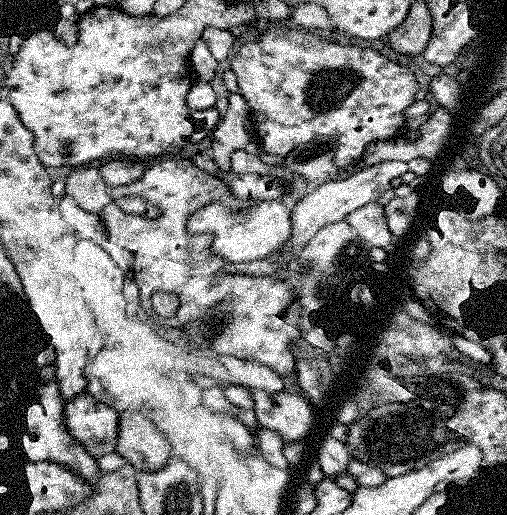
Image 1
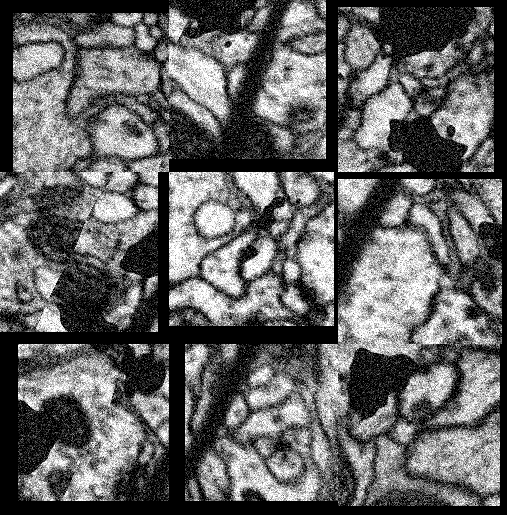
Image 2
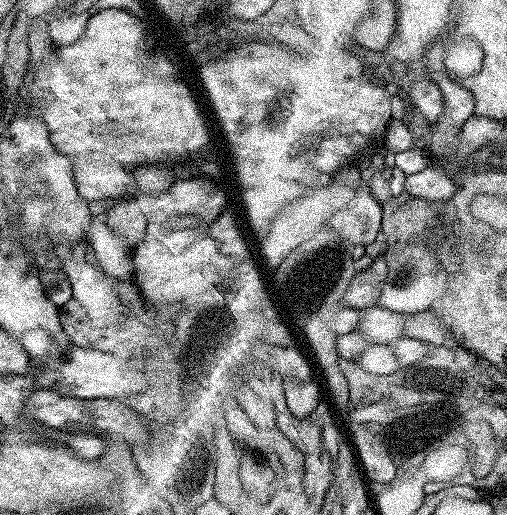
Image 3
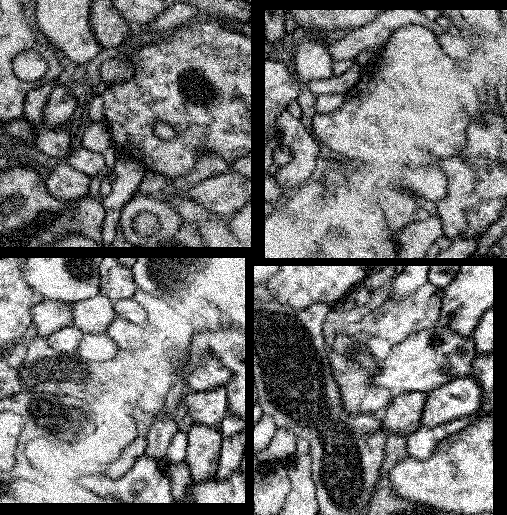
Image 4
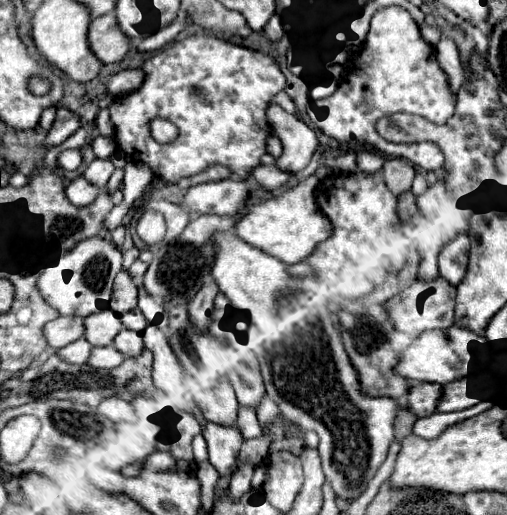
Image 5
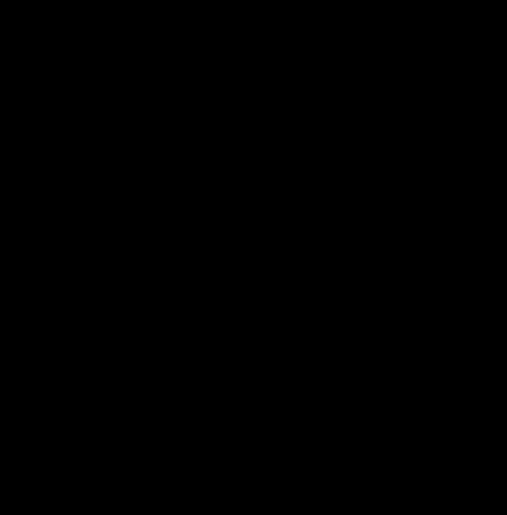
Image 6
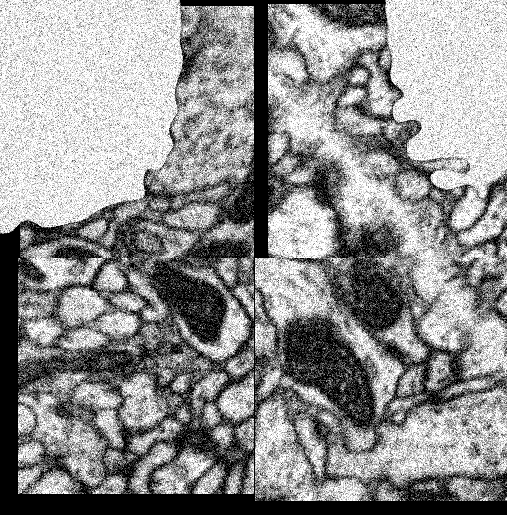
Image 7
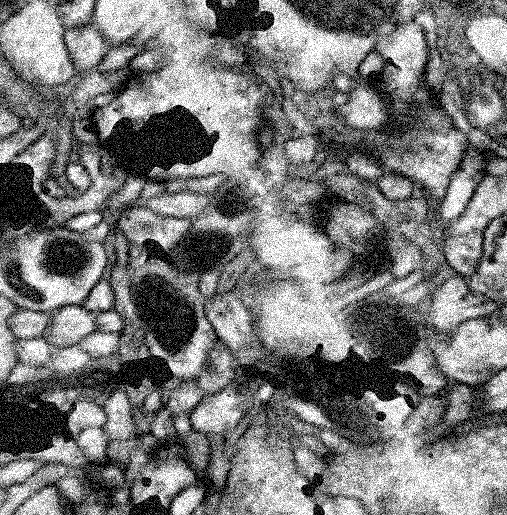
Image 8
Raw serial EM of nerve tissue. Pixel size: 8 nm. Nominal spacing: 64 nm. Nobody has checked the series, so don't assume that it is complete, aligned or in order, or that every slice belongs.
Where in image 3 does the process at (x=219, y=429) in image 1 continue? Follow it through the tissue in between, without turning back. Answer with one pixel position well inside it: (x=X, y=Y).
(x=241, y=427)

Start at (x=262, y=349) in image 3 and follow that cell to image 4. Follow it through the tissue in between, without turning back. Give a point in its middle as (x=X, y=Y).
(x=211, y=375)

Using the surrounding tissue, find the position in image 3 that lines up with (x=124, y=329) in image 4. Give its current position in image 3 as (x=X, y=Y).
(x=357, y=341)

